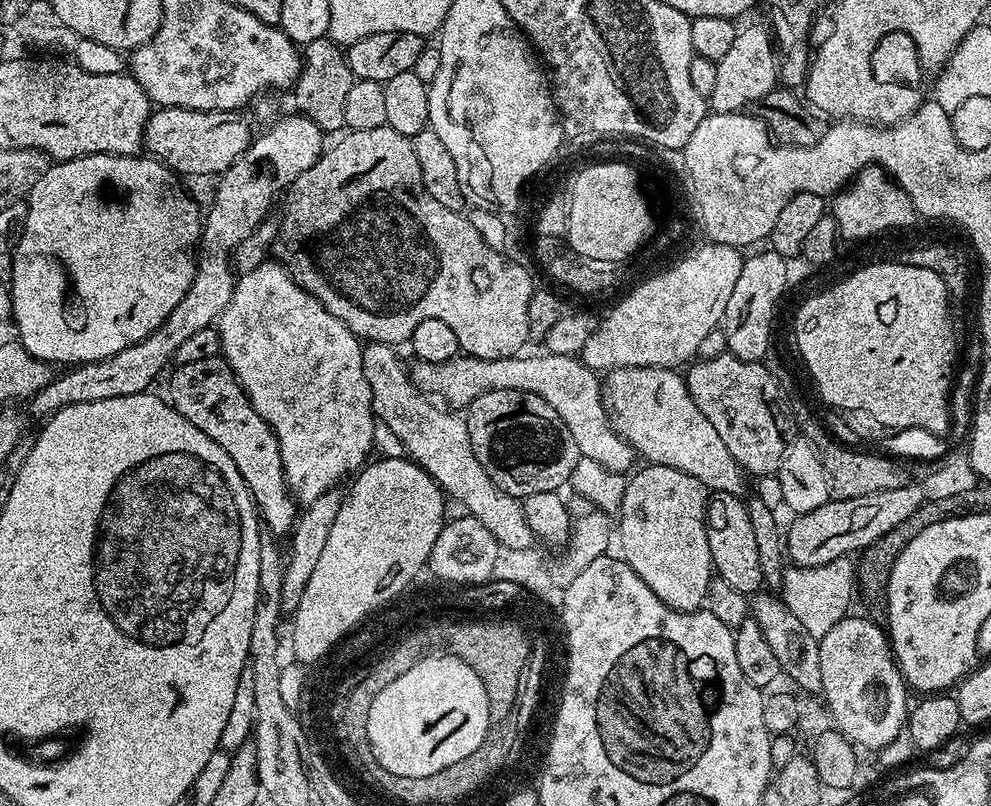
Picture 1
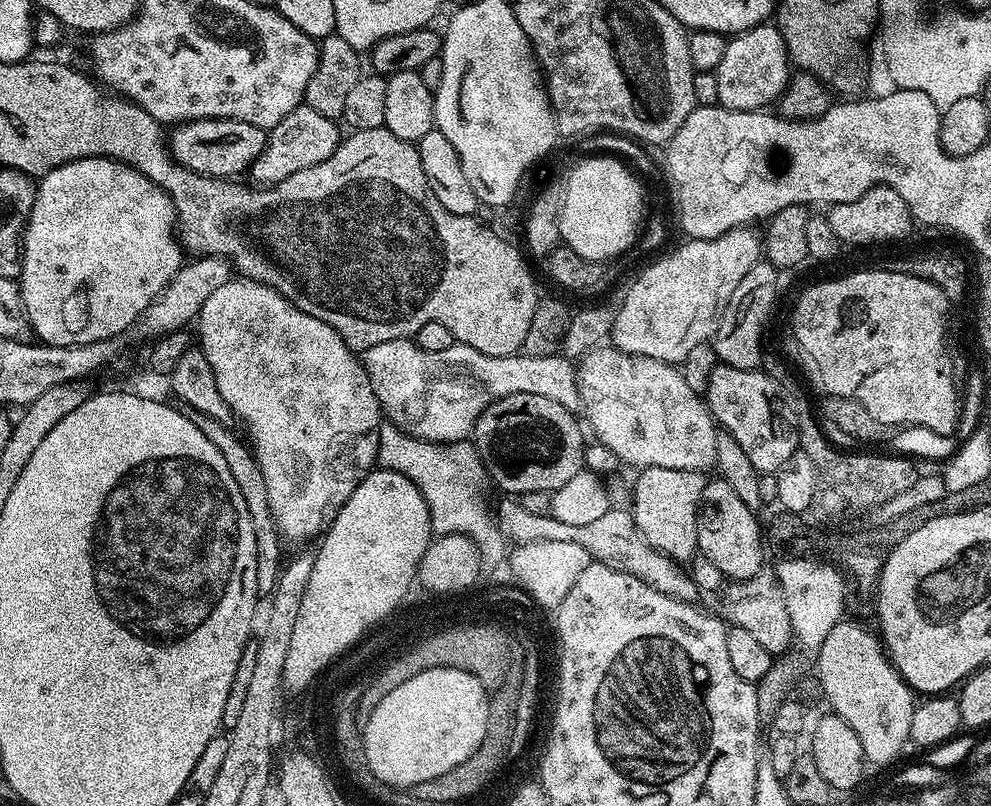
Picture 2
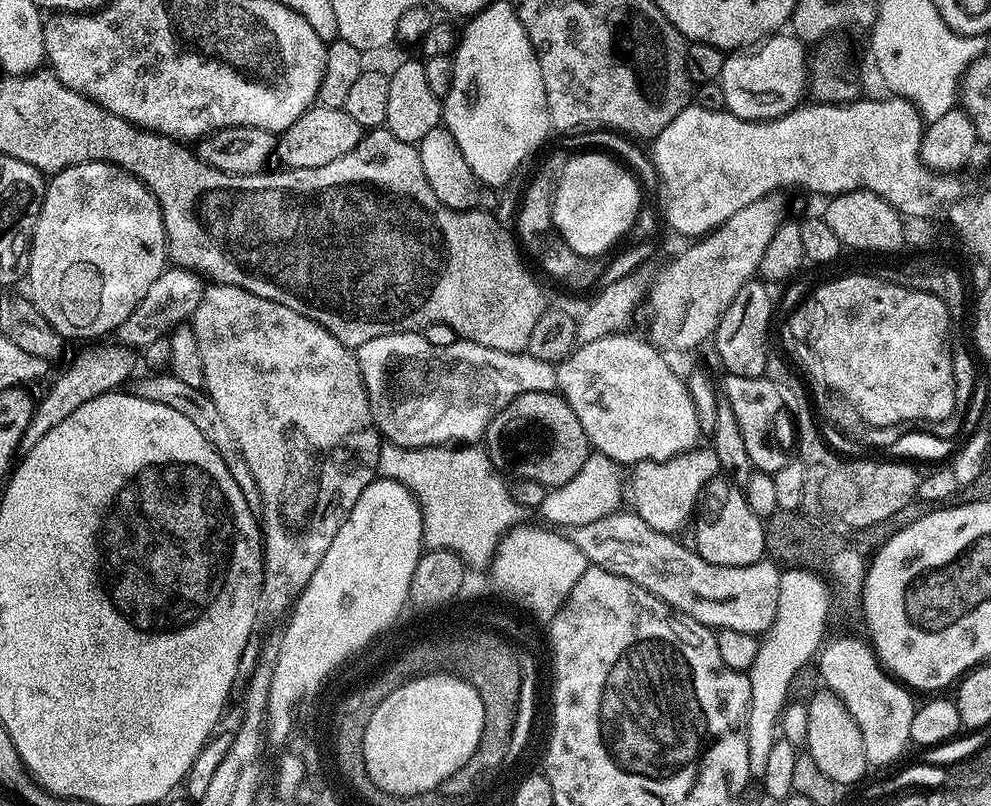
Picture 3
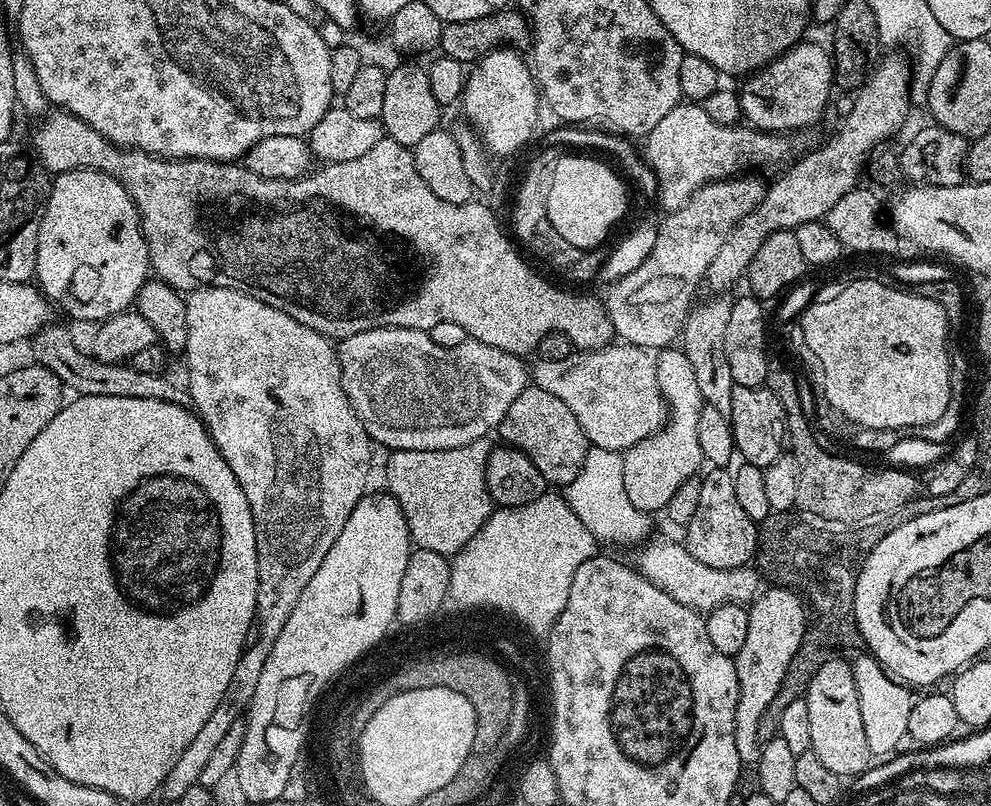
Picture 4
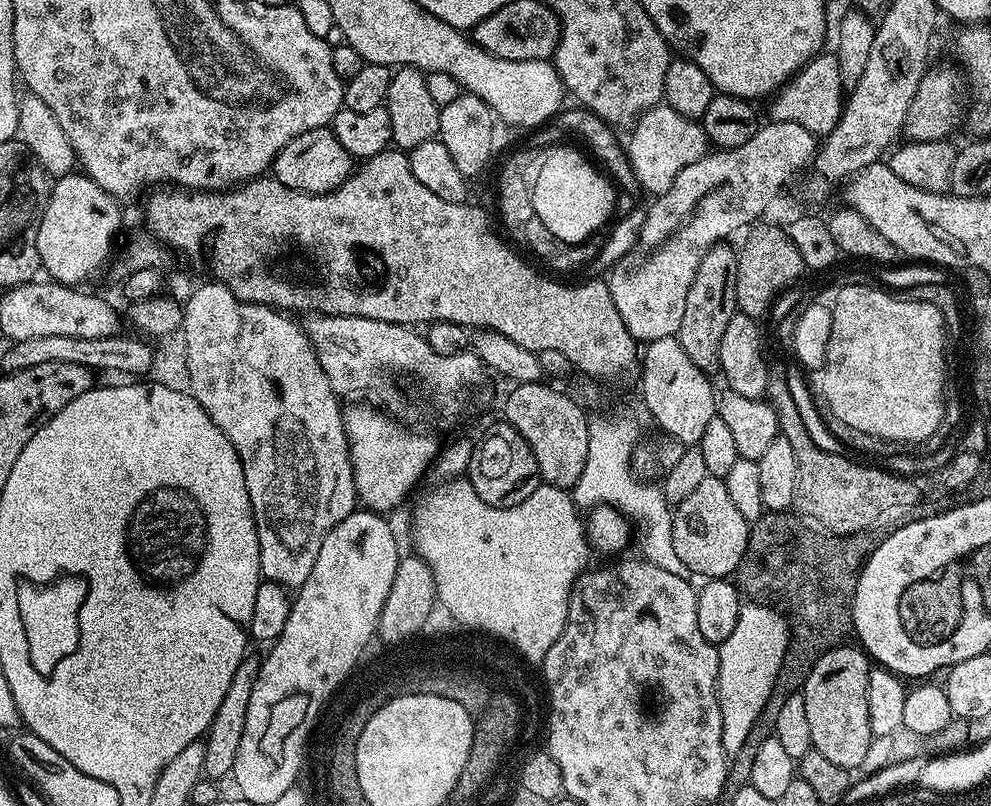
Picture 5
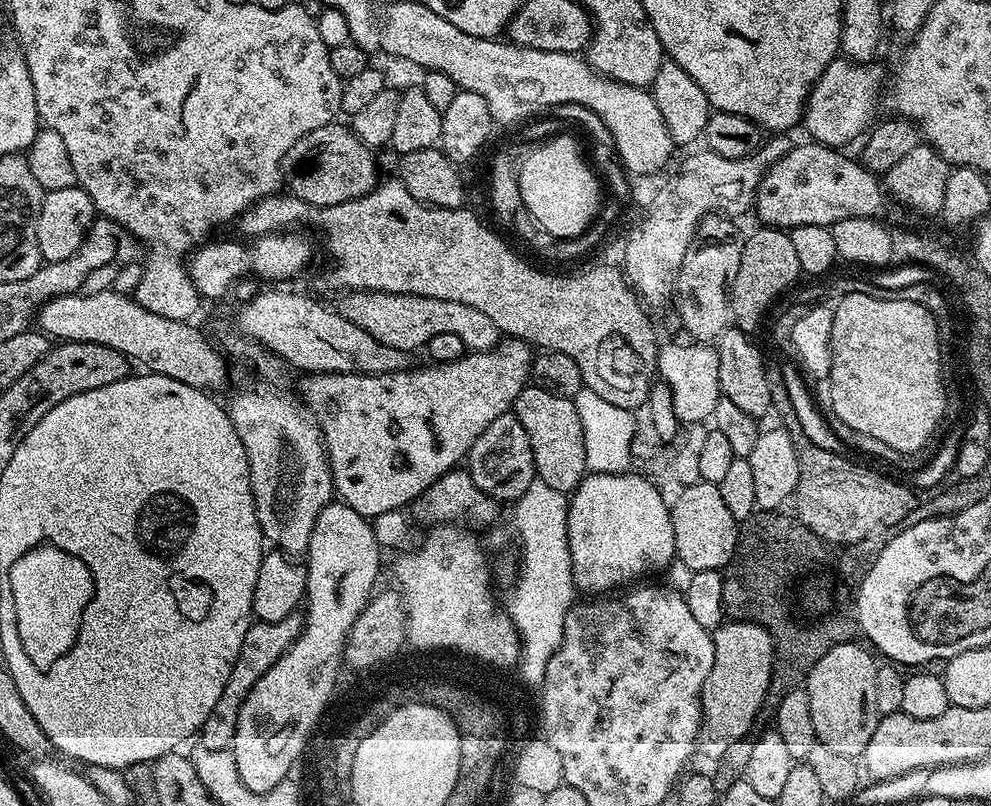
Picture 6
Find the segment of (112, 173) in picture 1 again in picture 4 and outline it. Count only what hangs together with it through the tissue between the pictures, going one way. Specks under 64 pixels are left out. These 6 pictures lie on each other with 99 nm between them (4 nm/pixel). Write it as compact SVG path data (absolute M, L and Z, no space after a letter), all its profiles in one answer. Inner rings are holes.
M80 168L76 172L61 172L51 181L48 190L48 201L42 214L42 222L38 230L38 242L36 243L36 274L35 283L41 292L52 301L57 309L60 308L68 316L73 316L76 320L93 320L99 322L108 320L114 314L129 311L133 307L138 290L144 285L144 281L149 279L150 265L148 262L148 247L144 241L144 231L140 225L140 215L136 209L136 203L122 190L120 183L108 176L104 172L95 172L93 168Z

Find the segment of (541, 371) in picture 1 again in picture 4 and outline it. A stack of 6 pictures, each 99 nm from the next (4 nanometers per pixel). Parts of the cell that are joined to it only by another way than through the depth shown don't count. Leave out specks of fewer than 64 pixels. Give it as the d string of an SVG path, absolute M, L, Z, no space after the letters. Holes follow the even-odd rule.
M375 328L374 330L362 330L362 334L350 334L348 337L345 338L345 340L339 341L338 355L340 357L340 381L342 382L342 386L344 387L344 393L346 394L346 398L350 402L350 406L354 410L354 414L362 422L362 426L366 430L366 434L377 445L385 444L385 449L395 450L398 452L401 452L402 450L450 450L451 448L457 448L458 446L466 446L467 444L469 444L470 442L474 442L475 440L485 439L485 437L487 437L489 434L495 433L497 429L499 429L502 418L506 414L506 410L510 410L510 402L514 402L514 398L518 398L518 394L522 394L522 390L526 387L529 387L530 384L530 368L527 363L524 365L525 361L521 359L521 357L511 356L509 352L503 352L502 350L498 350L494 346L486 346L482 342L478 342L477 340L473 340L471 338L469 338L466 342L462 342L462 346L450 346L449 348L447 348L446 346L438 346L436 343L430 342L427 331L422 328Z

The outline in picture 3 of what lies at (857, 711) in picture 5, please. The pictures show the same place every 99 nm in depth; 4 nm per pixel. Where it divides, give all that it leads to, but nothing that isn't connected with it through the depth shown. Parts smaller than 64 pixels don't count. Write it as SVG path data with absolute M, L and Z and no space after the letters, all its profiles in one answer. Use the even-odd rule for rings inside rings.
M817 690L812 695L811 700L807 701L807 705L810 722L806 725L806 738L808 739L806 755L814 758L814 763L822 769L822 774L834 778L836 784L847 786L847 784L858 783L867 772L870 772L870 765L866 758L866 746L862 746L862 730L858 730L858 722L854 722L850 710L846 708L843 701L834 692Z

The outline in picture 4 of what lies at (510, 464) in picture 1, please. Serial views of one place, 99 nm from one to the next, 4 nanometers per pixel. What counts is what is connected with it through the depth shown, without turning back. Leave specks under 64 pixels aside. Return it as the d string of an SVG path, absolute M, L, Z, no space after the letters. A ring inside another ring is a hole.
M529 386L510 402L510 410L502 418L498 429L503 443L509 448L517 448L534 466L538 466L538 474L542 474L545 482L552 486L566 486L578 478L582 466L586 462L589 442L582 426L578 426L578 418L574 418L574 410L554 398L547 390Z

